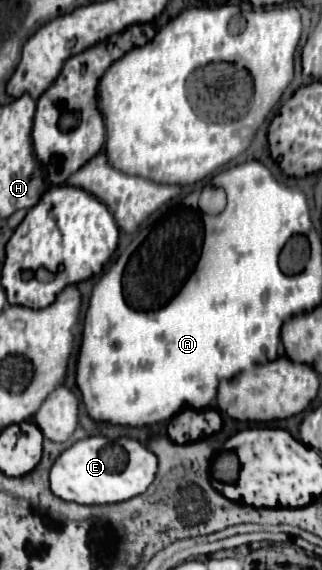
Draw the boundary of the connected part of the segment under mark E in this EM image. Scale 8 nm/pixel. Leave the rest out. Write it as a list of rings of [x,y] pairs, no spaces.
[[[86,437],[66,449],[50,469],[50,489],[64,501],[82,505],[104,505],[120,503],[144,493],[156,475],[158,459],[152,451],[140,445],[136,439],[108,439],[108,437]]]

